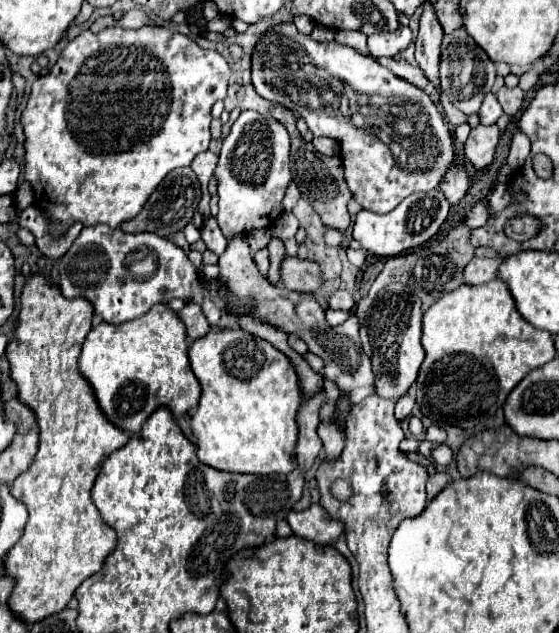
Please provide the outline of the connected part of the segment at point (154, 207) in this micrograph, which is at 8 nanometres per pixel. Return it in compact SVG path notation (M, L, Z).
M182 167L182 169L174 169L170 175L166 175L162 179L162 183L156 187L156 191L150 195L148 203L144 205L144 209L130 221L122 223L120 227L126 233L140 233L140 231L150 231L156 233L160 237L168 237L176 231L182 231L186 227L186 223L192 219L192 215L196 213L200 203L200 181L194 175L194 171L190 167Z

